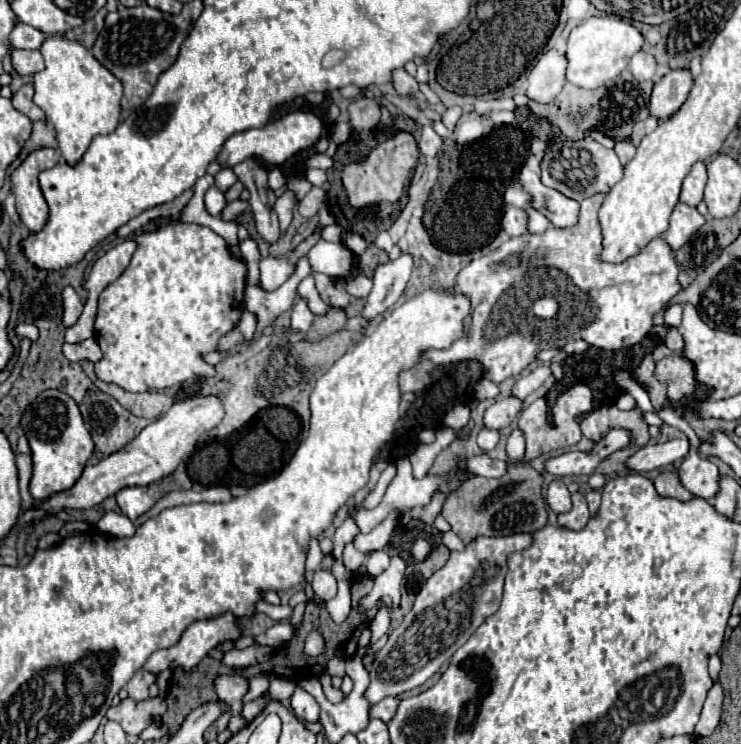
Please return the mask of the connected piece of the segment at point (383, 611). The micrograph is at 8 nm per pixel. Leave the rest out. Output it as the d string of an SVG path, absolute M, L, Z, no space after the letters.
M386 605L380 607L378 613L376 613L376 617L374 617L374 621L370 623L370 631L372 631L370 643L376 643L388 631L388 627L390 627L390 615L388 615L388 611L390 609Z

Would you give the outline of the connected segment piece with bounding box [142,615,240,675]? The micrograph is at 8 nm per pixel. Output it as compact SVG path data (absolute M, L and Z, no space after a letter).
M220 615L220 617L216 617L216 619L202 619L202 621L196 621L196 623L192 623L186 631L184 631L184 635L182 635L182 639L174 645L174 647L170 647L170 649L160 649L160 651L156 651L156 653L152 653L150 655L150 659L142 665L142 671L148 671L148 673L152 673L152 675L158 675L158 673L162 673L164 669L178 669L178 667L182 667L184 671L194 671L196 667L198 667L198 663L208 655L208 651L210 649L214 649L218 643L222 643L222 641L228 641L228 639L238 639L240 637L240 627L238 627L238 621L232 617L232 615Z

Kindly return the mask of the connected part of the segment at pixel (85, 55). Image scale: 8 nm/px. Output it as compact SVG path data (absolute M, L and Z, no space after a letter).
M62 35L48 37L42 45L42 57L46 67L34 75L34 103L46 113L46 119L56 129L56 141L60 147L62 157L68 161L68 165L76 165L82 155L86 153L90 141L94 135L106 135L112 133L120 121L120 99L122 99L122 83L102 65L96 61L96 57L90 53L90 49L82 47L76 41L68 41Z

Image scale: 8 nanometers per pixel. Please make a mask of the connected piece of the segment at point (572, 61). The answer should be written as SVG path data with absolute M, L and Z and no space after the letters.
M616 15L590 17L582 25L574 27L568 37L566 79L582 89L598 89L628 67L630 57L642 49L642 43L644 37L630 21Z

